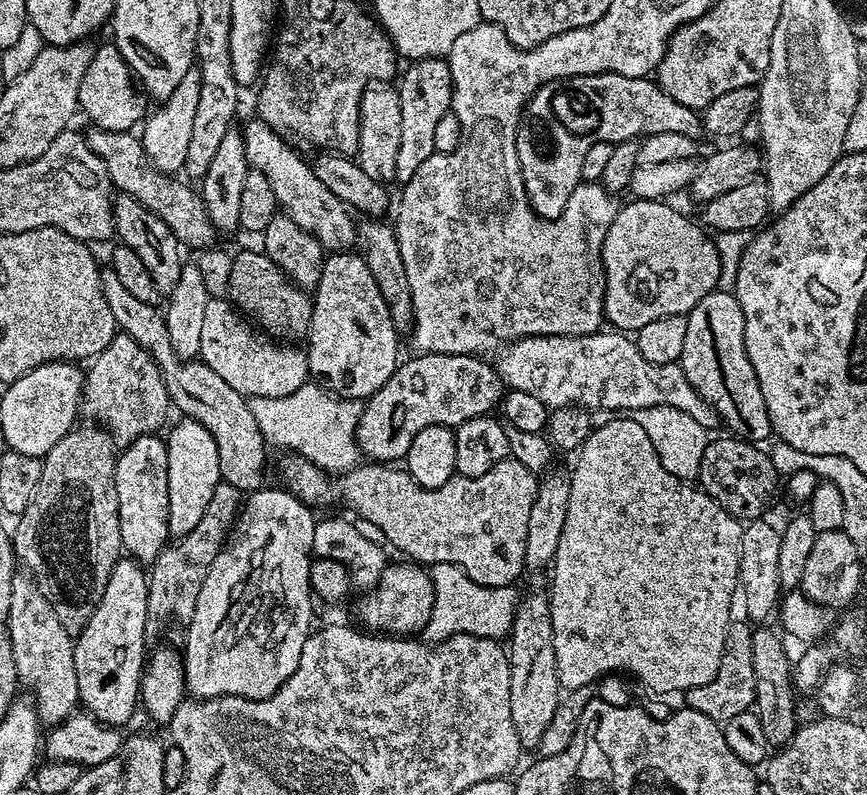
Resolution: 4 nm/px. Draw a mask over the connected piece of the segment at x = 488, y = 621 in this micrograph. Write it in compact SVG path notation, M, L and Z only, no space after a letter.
M453 564L431 565L430 575L434 586L434 606L428 625L422 629L425 641L439 642L451 636L485 636L491 640L500 640L512 631L518 603L515 587L482 586Z

